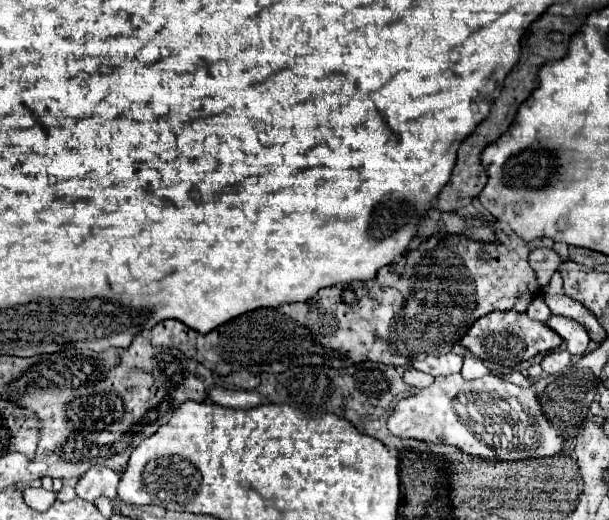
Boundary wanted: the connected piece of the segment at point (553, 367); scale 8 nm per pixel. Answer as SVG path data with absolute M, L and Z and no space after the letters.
M555 350L547 353L542 359L542 369L548 375L558 375L566 370L571 361L571 355L567 350Z

